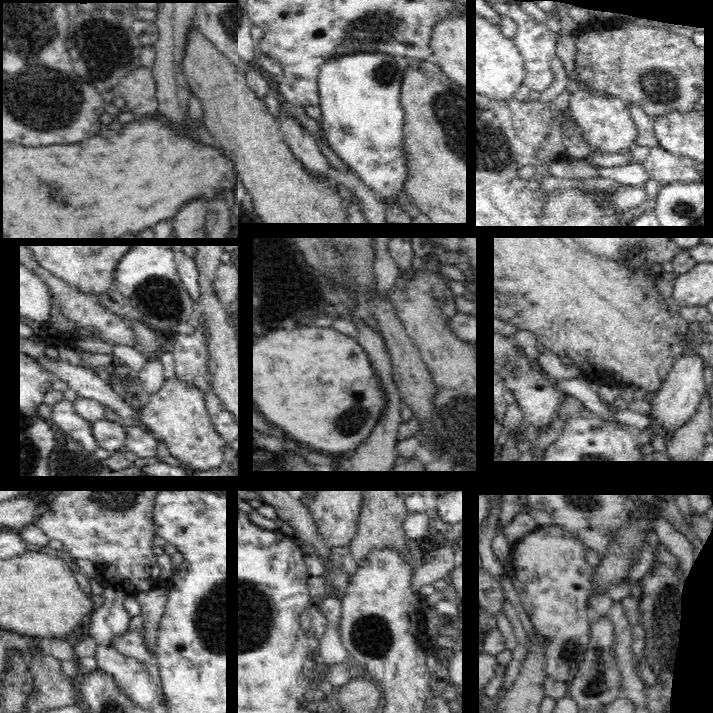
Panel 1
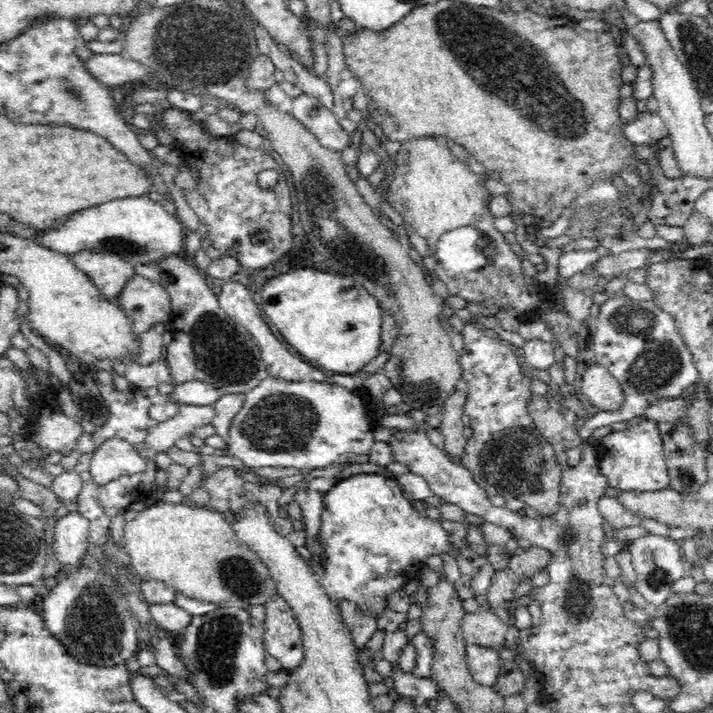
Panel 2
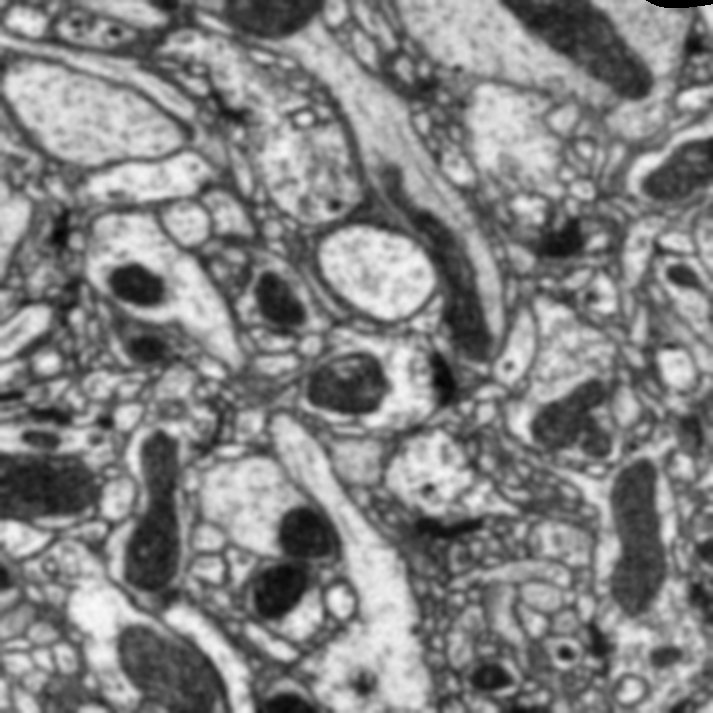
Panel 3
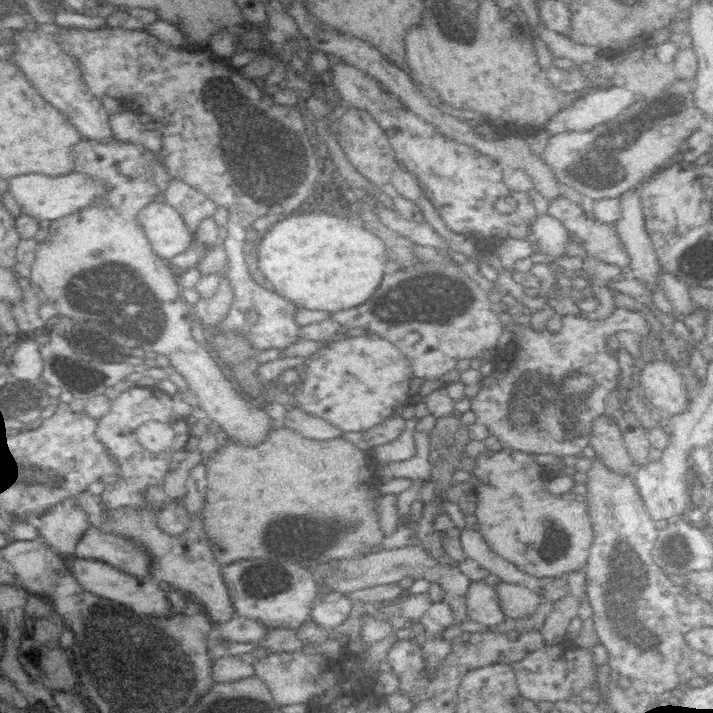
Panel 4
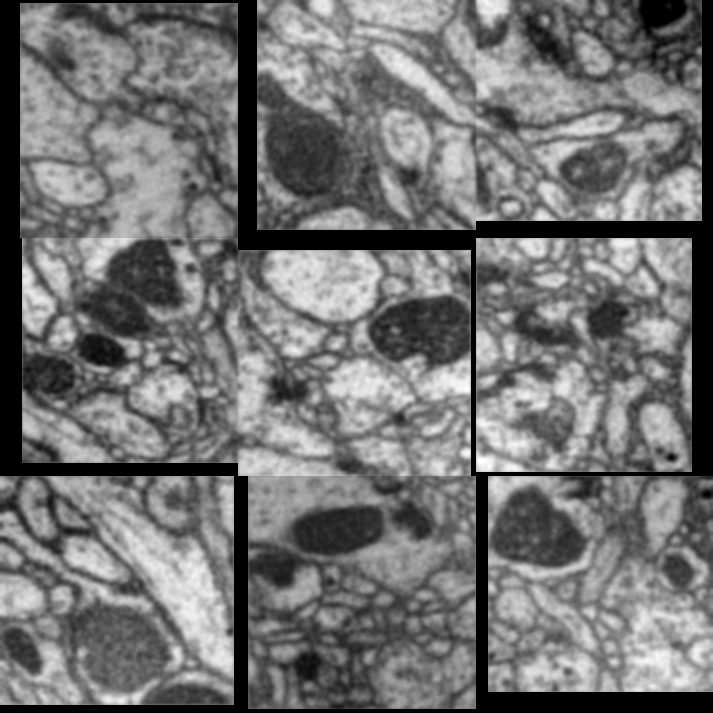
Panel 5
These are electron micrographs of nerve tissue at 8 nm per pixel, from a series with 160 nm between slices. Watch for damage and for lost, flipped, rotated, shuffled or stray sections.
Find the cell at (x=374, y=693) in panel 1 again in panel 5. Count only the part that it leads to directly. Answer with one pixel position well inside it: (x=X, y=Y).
(x=515, y=607)

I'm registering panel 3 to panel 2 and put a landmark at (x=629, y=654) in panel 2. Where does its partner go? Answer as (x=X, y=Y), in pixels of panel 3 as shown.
(x=682, y=618)

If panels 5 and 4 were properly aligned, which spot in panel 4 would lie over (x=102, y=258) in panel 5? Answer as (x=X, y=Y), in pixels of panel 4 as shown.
(x=69, y=282)

